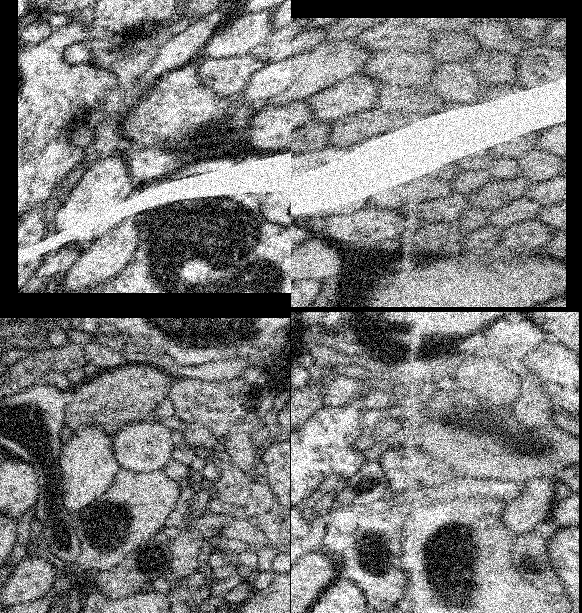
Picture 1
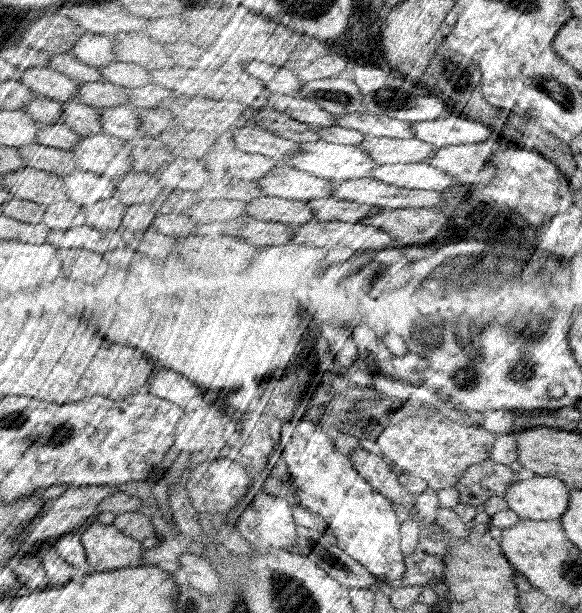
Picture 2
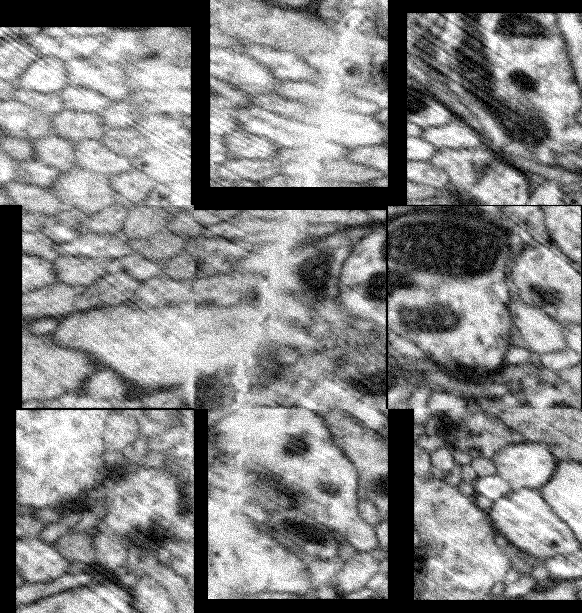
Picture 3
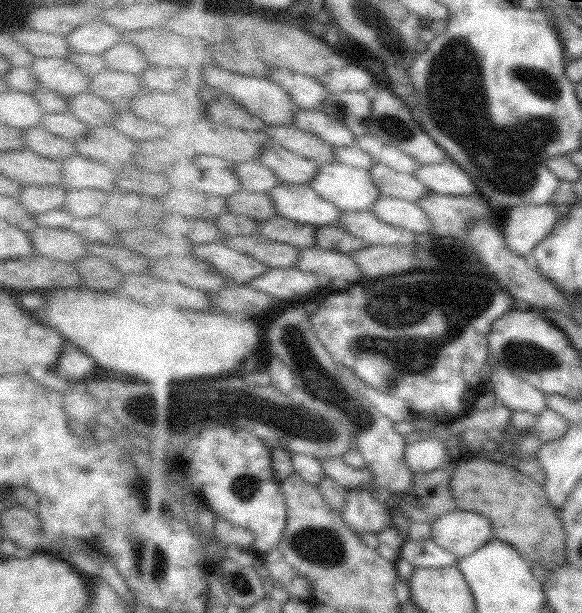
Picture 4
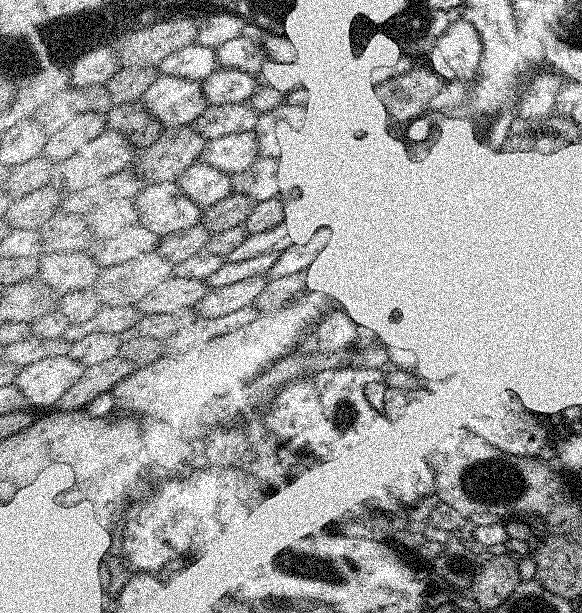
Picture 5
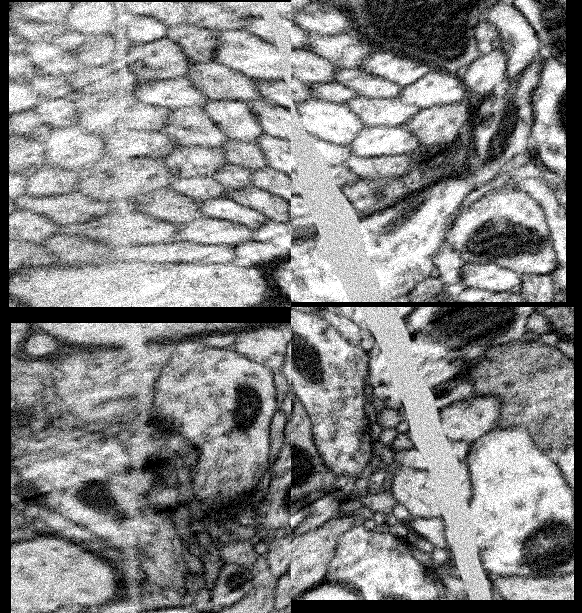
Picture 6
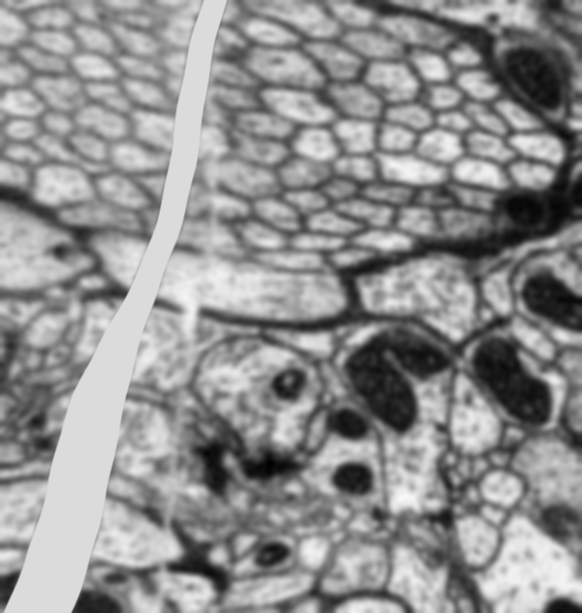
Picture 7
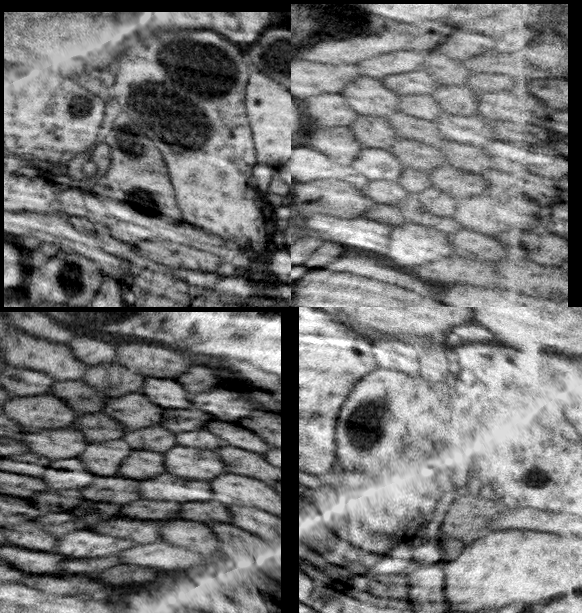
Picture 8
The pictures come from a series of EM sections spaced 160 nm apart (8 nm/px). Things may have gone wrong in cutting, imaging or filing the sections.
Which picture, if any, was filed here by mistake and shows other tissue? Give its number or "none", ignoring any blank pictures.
none

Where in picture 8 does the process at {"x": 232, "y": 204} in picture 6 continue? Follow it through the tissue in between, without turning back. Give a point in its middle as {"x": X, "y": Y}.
{"x": 84, "y": 543}

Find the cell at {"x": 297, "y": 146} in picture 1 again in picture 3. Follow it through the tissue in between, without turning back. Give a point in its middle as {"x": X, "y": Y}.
{"x": 343, "y": 171}

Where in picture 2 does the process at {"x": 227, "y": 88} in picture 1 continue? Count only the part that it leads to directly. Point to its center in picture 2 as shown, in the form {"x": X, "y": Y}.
{"x": 471, "y": 164}

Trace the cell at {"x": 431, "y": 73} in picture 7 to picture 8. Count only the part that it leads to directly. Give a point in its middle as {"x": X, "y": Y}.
{"x": 167, "y": 393}

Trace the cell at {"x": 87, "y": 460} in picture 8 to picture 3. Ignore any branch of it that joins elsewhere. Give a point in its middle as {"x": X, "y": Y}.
{"x": 244, "y": 145}

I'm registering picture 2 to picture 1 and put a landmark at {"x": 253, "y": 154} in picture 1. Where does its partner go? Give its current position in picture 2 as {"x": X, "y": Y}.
{"x": 419, "y": 241}

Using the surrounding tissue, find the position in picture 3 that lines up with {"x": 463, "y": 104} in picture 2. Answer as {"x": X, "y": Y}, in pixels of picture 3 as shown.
{"x": 447, "y": 107}

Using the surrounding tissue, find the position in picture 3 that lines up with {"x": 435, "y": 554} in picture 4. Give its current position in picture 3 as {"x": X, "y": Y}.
{"x": 519, "y": 489}

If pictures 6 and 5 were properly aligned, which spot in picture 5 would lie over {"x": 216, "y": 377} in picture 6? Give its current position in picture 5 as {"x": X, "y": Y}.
{"x": 303, "y": 394}

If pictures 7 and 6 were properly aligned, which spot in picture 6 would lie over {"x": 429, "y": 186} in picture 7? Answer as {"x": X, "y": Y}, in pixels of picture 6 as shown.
{"x": 347, "y": 169}

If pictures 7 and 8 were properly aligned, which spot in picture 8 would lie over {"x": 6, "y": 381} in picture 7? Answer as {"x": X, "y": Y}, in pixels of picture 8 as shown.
{"x": 415, "y": 441}

